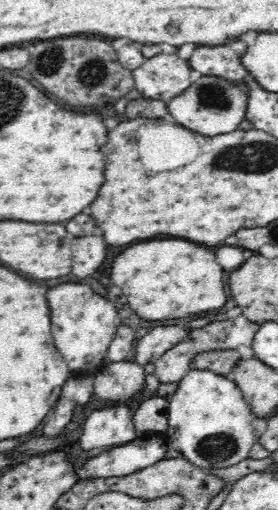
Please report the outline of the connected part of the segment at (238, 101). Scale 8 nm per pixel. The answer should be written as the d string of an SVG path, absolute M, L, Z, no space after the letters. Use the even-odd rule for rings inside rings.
M196 76L193 84L179 96L167 102L168 112L174 122L203 136L215 136L233 132L246 120L247 87L229 84L217 76Z

